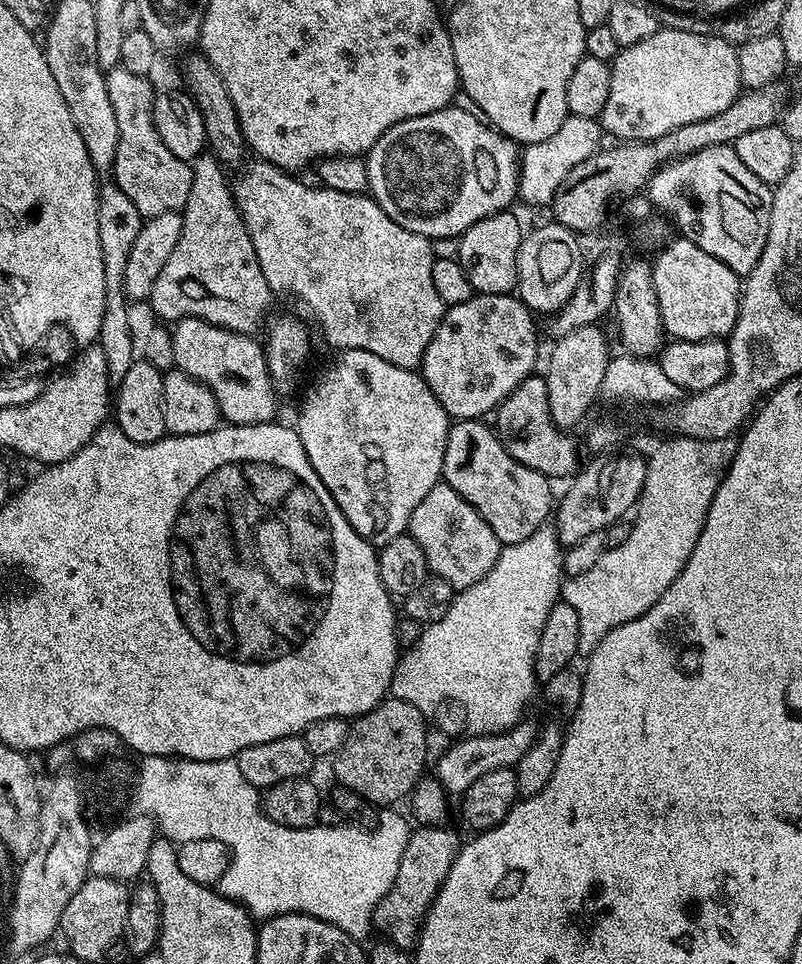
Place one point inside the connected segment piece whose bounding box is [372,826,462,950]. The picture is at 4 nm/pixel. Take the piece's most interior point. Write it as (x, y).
(430, 851)

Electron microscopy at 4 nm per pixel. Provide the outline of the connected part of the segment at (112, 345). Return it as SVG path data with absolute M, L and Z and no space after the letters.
M115 182L100 184L98 190L98 246L102 246L103 277L106 283L106 306L102 311L102 328L99 331L98 347L106 356L108 382L117 388L126 376L127 370L135 363L132 348L132 336L128 326L128 299L124 295L126 262L134 242L138 239L142 217L138 206L130 202L126 194Z

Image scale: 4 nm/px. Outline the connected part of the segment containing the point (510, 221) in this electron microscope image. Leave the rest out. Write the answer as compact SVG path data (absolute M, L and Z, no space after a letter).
M512 210L482 218L458 237L458 259L462 270L466 270L466 278L470 278L473 293L507 296L516 288L516 263L521 239L520 220Z

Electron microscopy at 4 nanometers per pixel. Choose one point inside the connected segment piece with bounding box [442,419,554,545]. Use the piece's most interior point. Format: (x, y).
(515, 501)

